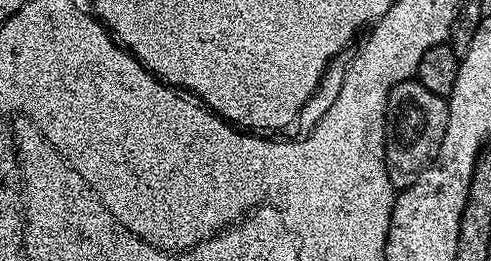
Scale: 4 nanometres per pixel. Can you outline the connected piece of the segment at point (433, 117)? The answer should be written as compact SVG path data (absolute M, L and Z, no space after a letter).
M415 79L394 88L388 96L388 106L384 108L384 158L386 175L396 190L413 185L430 167L442 147L442 135L446 135L448 122L447 100L434 91L426 91L422 83Z

